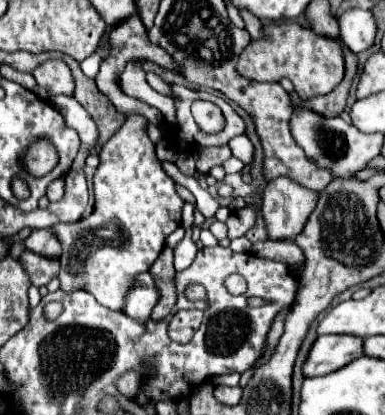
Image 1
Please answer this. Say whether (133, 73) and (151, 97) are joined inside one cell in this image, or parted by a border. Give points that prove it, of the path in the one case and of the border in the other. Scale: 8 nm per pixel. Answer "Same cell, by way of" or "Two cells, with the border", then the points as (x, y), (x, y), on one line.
Same cell, by way of (136, 87)

